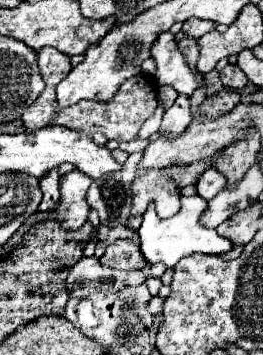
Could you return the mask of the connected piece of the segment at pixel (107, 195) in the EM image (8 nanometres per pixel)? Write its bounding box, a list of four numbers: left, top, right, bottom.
[87,154,143,228]

